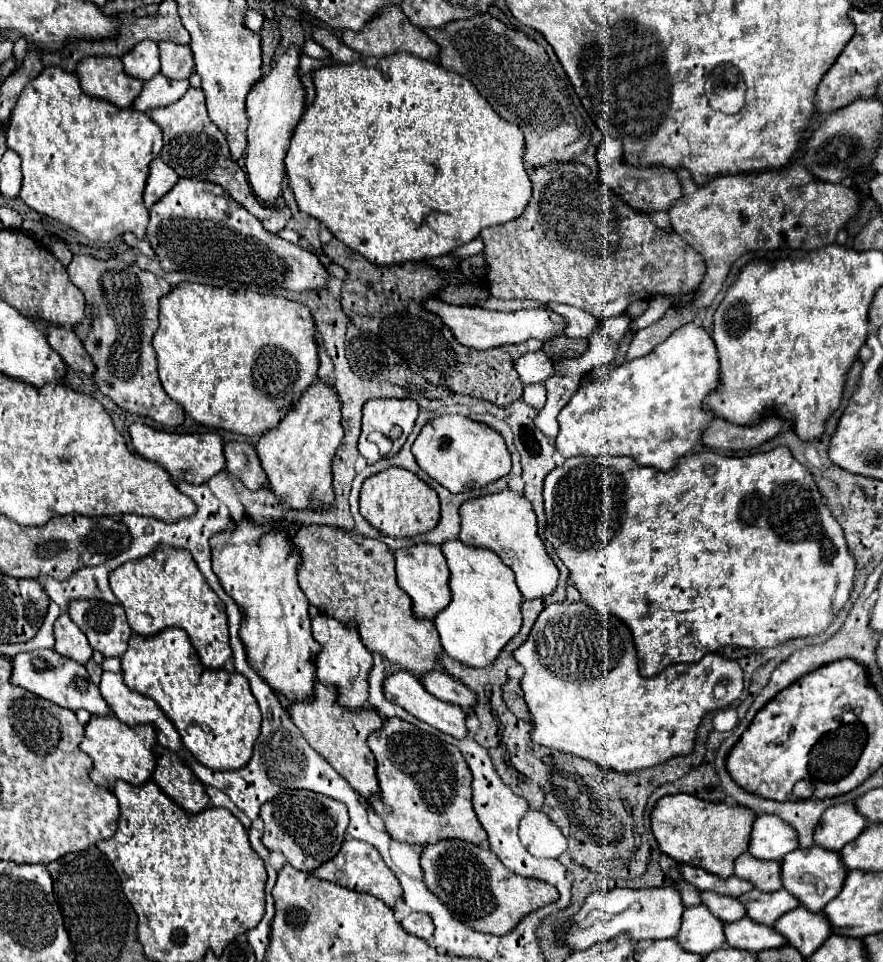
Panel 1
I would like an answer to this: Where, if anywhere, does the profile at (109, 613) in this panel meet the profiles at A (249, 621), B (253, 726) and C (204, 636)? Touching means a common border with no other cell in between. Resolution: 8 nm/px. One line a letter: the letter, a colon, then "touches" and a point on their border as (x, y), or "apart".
A: apart
B: touches (127, 645)
C: touches (126, 618)

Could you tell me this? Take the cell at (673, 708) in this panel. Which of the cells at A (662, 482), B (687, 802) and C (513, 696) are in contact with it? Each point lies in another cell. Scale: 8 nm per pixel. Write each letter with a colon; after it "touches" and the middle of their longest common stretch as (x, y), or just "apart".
A: touches (634, 643)
B: apart
C: touches (524, 700)

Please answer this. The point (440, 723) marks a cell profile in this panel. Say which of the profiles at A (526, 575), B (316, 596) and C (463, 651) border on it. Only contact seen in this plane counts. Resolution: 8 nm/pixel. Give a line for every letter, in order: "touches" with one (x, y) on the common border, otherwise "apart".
A: apart
B: touches (410, 671)
C: apart

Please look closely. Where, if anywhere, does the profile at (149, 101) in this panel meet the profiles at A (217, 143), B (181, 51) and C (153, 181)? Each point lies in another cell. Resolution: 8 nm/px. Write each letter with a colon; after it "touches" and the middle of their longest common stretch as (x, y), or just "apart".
A: touches (170, 103)
B: touches (172, 79)
C: apart

